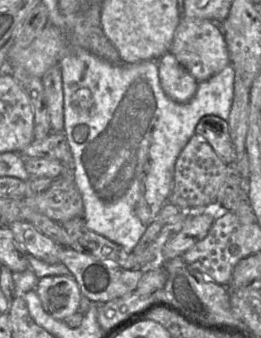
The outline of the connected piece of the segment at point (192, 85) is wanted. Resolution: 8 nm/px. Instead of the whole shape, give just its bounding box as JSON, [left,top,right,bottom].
[158,51,198,103]

